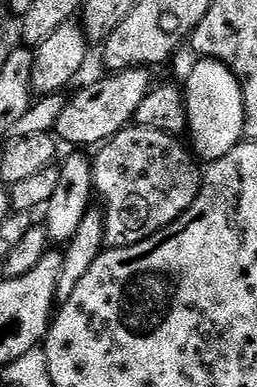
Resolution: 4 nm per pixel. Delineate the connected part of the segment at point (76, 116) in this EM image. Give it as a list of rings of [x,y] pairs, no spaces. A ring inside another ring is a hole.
[[[145,67],[113,71],[105,75],[109,77],[103,78],[102,81],[79,90],[73,98],[70,96],[63,107],[63,115],[59,115],[57,120],[56,136],[62,142],[65,140],[67,144],[73,145],[69,147],[97,147],[109,141],[136,118],[139,103],[147,99],[151,88],[149,73],[150,70]]]

